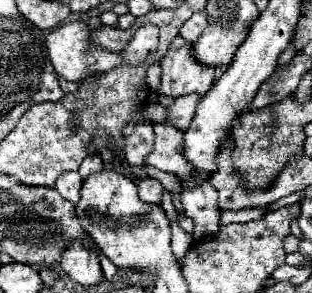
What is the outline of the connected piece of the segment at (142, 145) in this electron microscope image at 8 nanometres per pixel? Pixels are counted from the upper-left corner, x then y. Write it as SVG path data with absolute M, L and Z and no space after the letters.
M137 125L135 131L127 137L127 147L125 147L125 159L129 161L129 165L135 167L143 167L147 155L153 149L153 127L151 125Z

